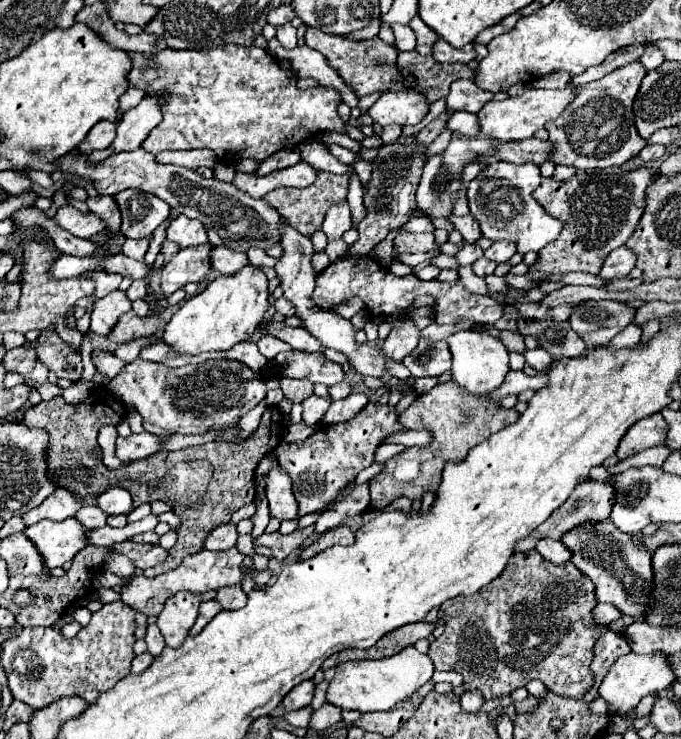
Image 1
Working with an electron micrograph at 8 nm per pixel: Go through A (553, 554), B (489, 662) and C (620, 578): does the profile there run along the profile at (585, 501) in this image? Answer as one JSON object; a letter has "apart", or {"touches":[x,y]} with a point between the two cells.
{"A":{"touches":[547,537]},"B":{"touches":[525,551]},"C":{"touches":[582,523]}}

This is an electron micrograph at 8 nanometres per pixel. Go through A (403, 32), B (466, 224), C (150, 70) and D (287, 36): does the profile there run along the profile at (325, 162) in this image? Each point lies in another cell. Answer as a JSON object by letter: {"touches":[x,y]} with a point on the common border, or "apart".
{"A":"apart","B":"apart","C":{"touches":[305,140]},"D":"apart"}

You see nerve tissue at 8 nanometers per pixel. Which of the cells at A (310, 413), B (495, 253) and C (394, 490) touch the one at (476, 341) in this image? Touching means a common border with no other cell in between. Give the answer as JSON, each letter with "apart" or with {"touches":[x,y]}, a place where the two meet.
{"A":"apart","B":"apart","C":{"touches":[467,390]}}

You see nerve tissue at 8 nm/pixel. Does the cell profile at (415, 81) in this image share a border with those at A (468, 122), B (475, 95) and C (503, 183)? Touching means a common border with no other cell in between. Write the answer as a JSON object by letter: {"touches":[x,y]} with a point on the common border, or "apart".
{"A":"apart","B":{"touches":[458,79]},"C":"apart"}

